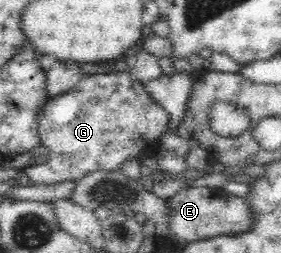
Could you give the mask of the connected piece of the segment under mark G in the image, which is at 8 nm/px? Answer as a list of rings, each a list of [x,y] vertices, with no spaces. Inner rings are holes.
[[[127,71],[83,75],[69,92],[51,97],[43,108],[43,114],[39,116],[40,144],[49,148],[48,161],[23,167],[22,170],[28,182],[35,185],[53,184],[63,180],[75,181],[95,170],[117,171],[125,160],[138,159],[139,152],[155,153],[159,136],[163,134],[167,122],[168,115],[165,110],[149,97],[143,83],[133,81]]]

